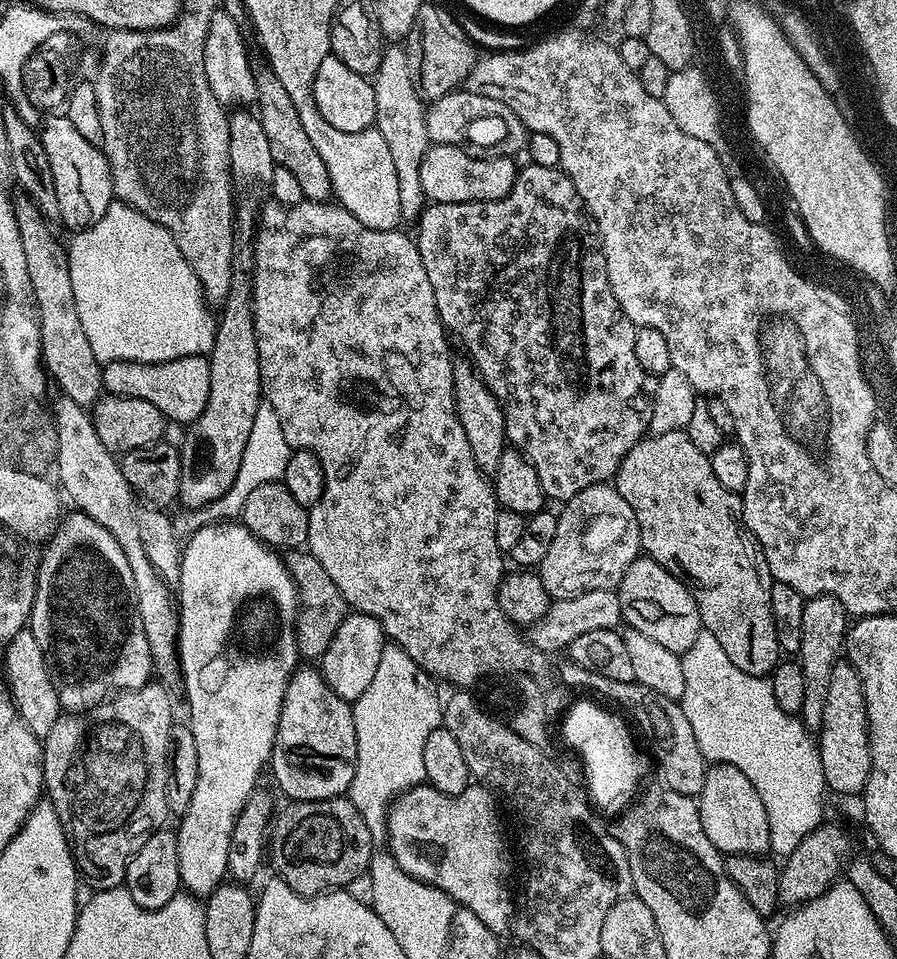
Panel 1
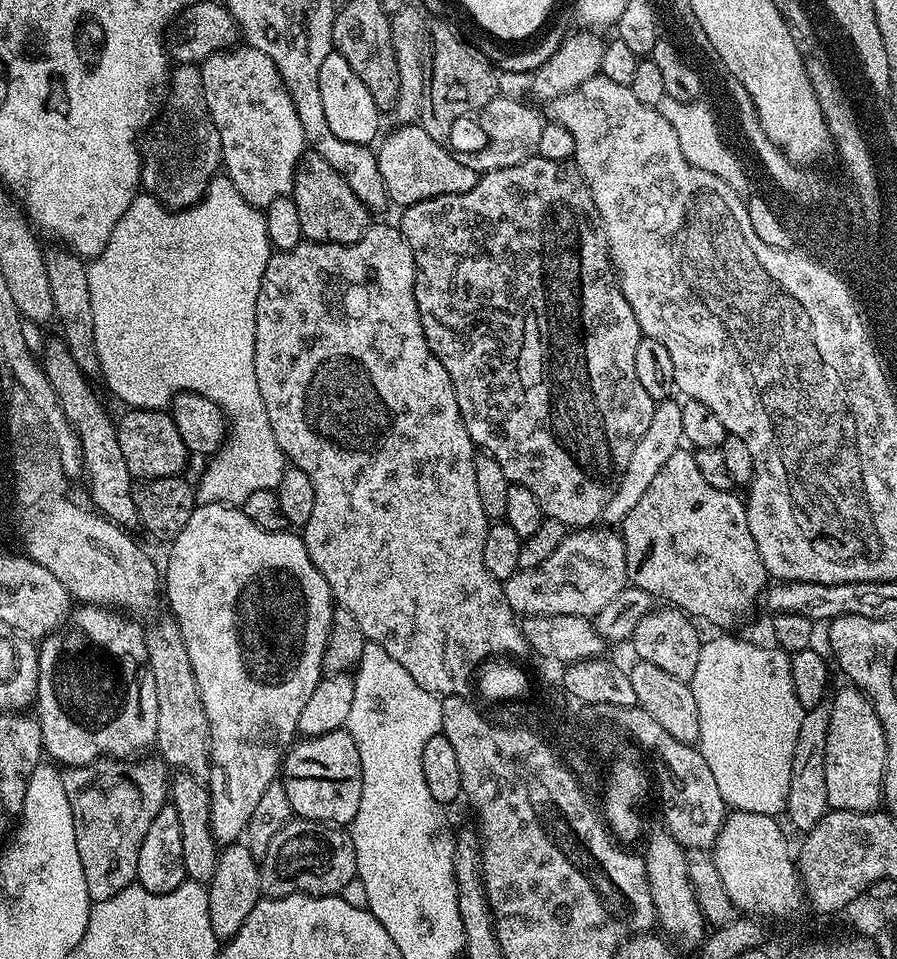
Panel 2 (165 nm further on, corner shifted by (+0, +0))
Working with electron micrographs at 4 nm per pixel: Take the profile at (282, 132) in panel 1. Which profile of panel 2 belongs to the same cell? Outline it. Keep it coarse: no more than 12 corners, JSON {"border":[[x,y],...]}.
{"border":[[317,152],[290,195],[305,241],[353,244],[369,208]]}

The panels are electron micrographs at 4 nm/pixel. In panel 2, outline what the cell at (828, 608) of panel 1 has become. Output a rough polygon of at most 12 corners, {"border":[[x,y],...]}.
{"border":[[829,707],[805,711],[786,816],[805,832],[828,810]]}

